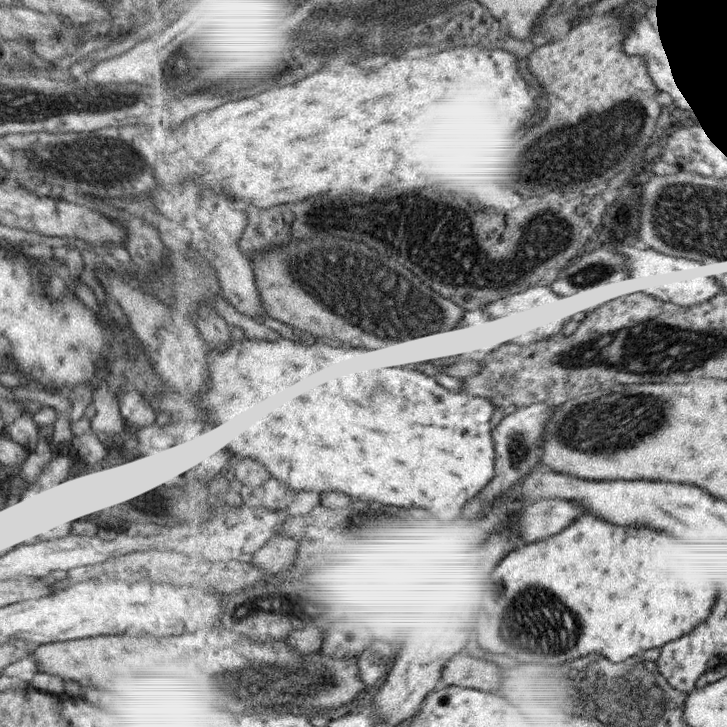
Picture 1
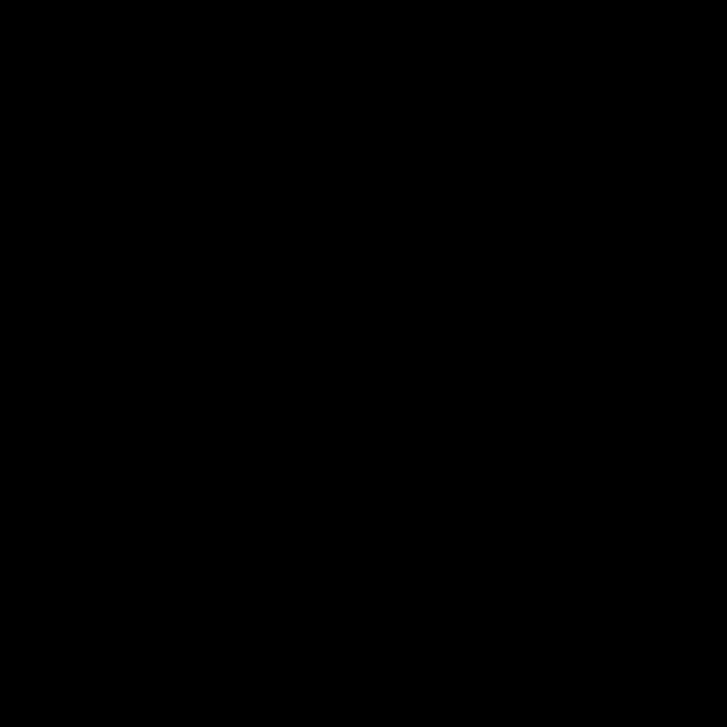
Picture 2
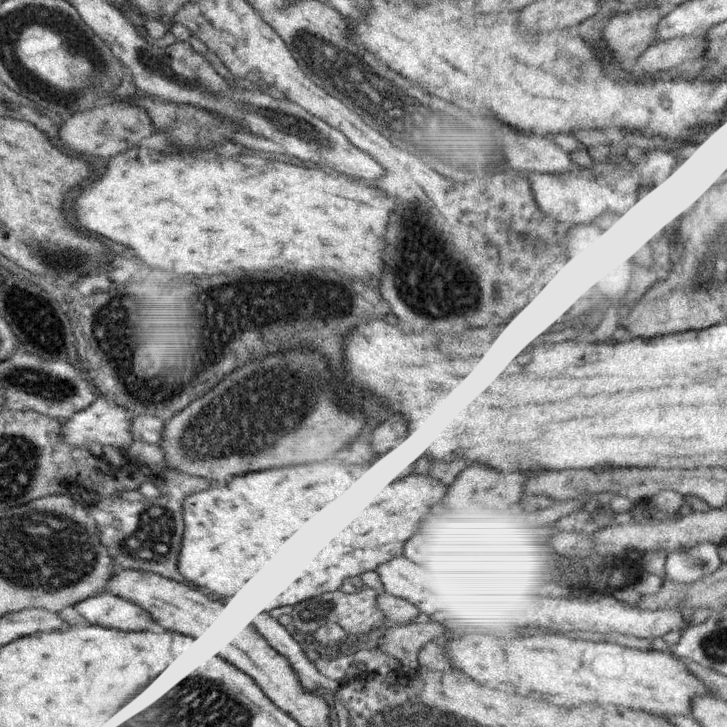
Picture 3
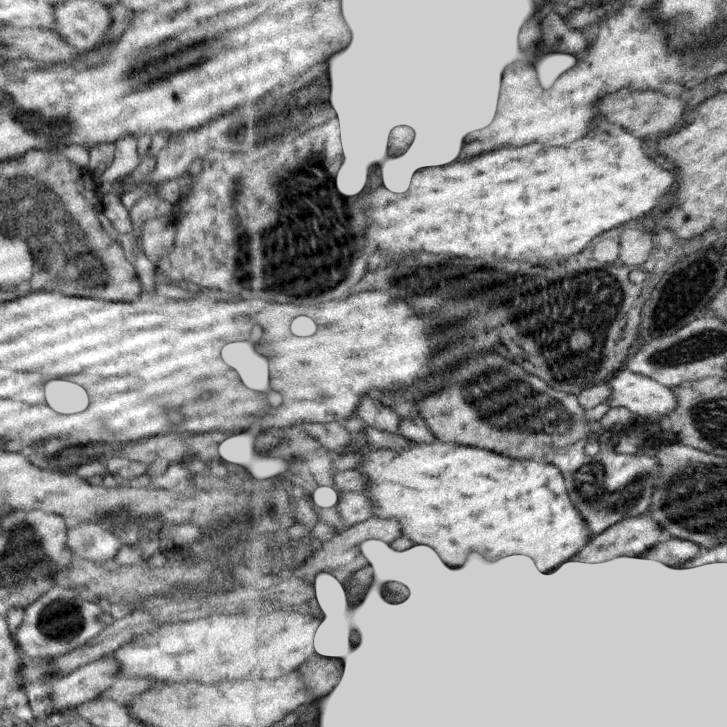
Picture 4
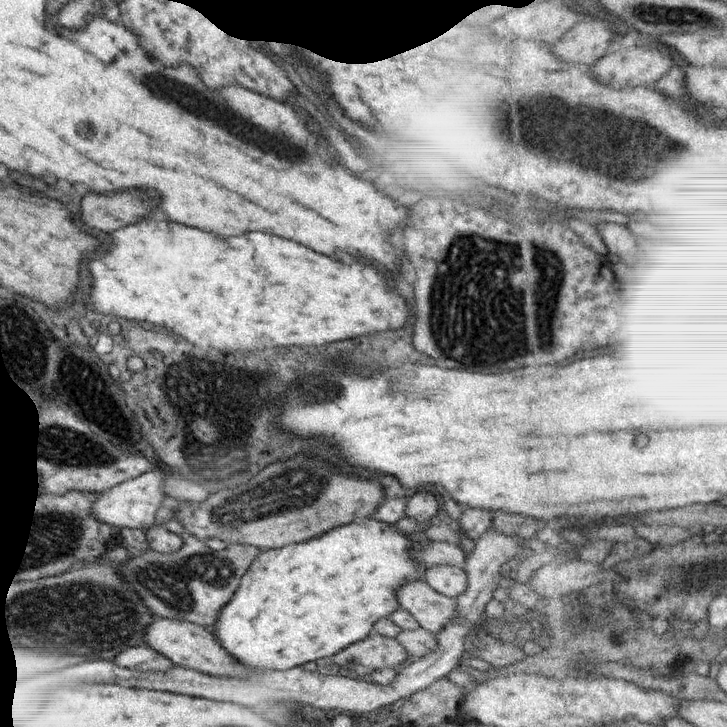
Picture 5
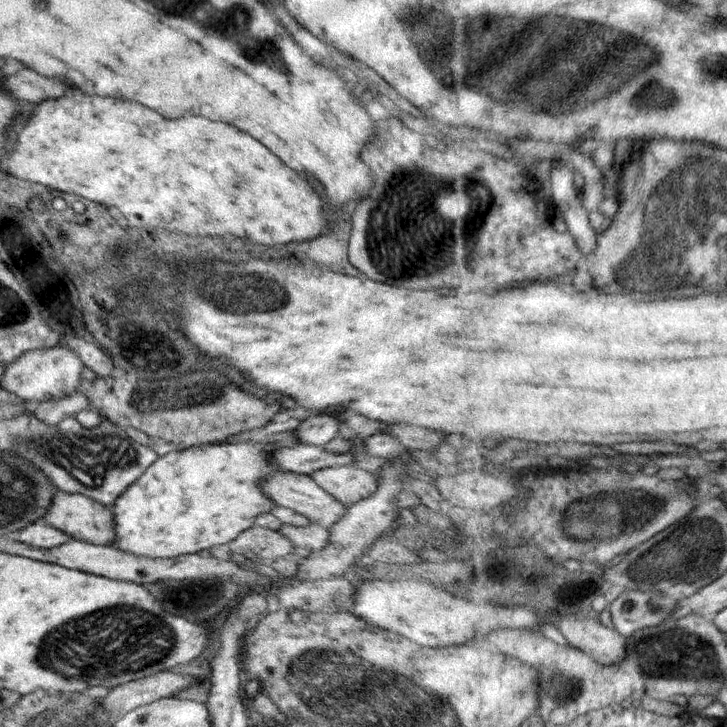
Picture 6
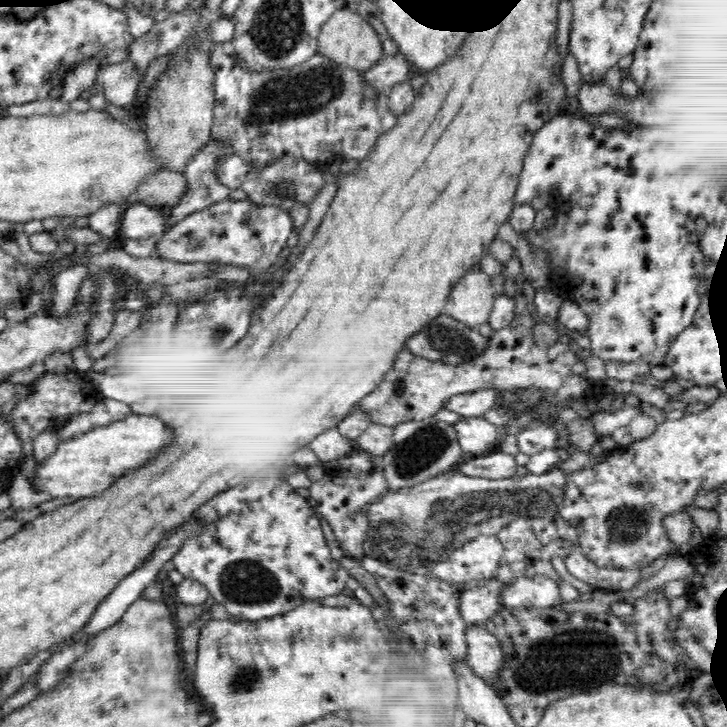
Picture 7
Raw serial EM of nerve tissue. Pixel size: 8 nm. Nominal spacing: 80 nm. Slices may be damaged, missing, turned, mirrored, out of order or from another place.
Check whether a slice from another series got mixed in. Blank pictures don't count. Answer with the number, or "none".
7

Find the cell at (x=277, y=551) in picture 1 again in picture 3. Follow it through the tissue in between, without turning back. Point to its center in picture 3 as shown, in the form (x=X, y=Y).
(x=399, y=611)

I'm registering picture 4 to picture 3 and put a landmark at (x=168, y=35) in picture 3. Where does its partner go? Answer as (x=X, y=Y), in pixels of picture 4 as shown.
(x=566, y=10)

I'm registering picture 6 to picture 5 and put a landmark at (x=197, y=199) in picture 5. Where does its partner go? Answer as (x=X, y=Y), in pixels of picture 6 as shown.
(x=141, y=79)

